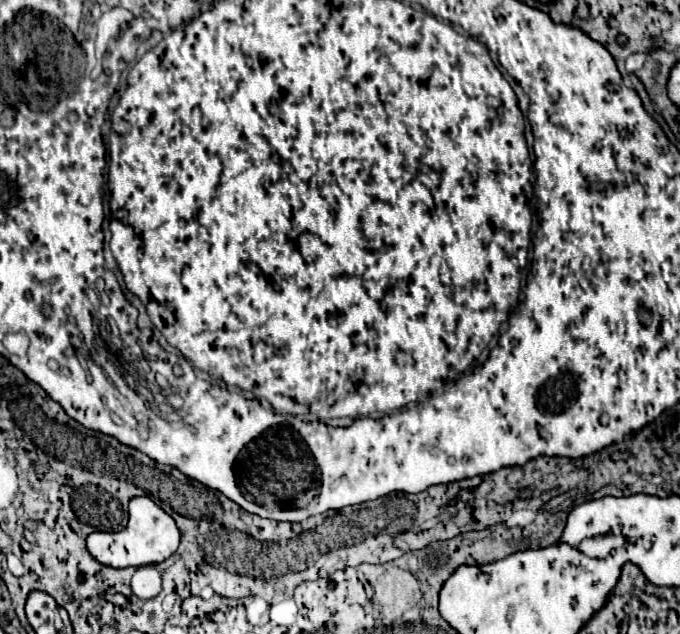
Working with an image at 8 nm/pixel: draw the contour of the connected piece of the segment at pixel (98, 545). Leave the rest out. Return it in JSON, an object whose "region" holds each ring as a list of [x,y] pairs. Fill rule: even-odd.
{"region":[[[133,498],[129,502],[131,516],[129,524],[123,532],[108,533],[96,531],[86,539],[86,546],[91,556],[111,568],[127,568],[127,566],[145,566],[145,564],[159,564],[167,560],[179,548],[179,528],[175,520],[159,508],[151,498]]]}

